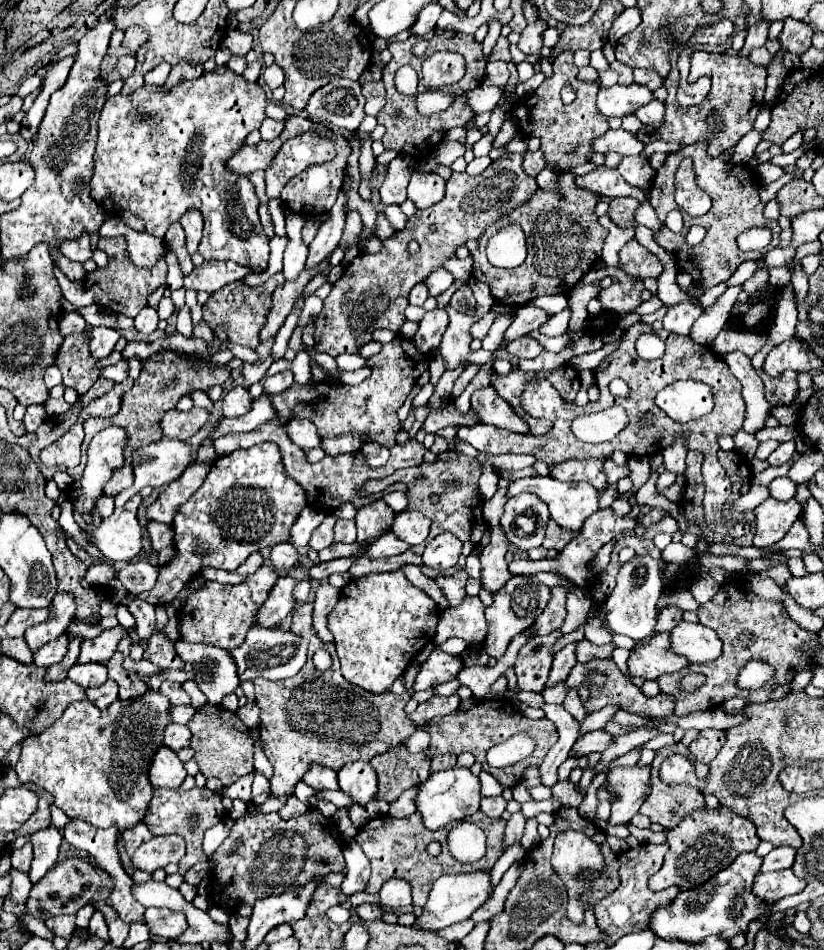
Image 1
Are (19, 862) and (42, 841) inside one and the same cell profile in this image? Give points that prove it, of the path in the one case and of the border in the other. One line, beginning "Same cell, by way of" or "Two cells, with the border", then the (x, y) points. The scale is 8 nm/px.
Two cells, with the border (10, 851), (22, 848), (22, 846), (24, 846), (26, 842), (32, 843), (33, 858), (31, 861), (30, 871), (28, 873)

